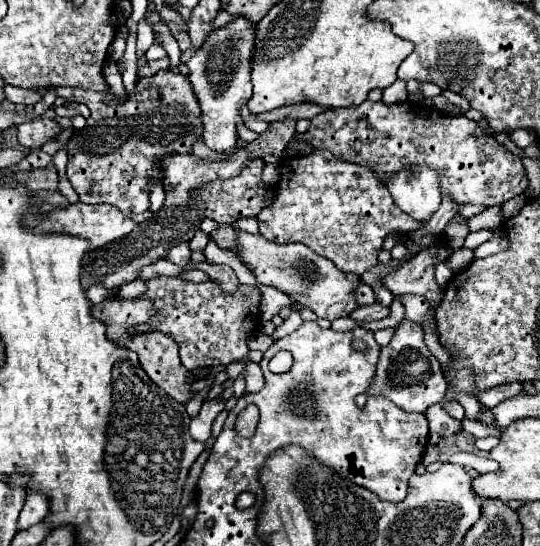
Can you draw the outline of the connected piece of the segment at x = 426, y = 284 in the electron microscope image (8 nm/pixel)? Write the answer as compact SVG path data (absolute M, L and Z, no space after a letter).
M448 244L432 246L416 254L412 260L406 260L404 264L392 268L386 276L380 278L380 282L394 296L420 294L420 296L426 296L430 306L436 308L444 294L434 280L434 266L438 262L444 262L450 254L452 254L452 248Z

